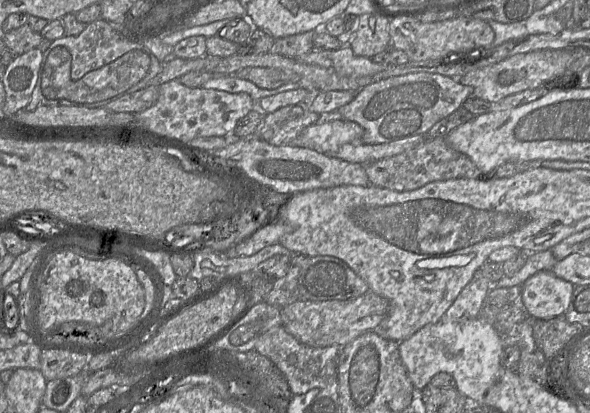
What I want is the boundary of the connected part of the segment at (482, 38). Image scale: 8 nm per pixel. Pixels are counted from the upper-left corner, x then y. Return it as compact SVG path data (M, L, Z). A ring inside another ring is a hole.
M400 16L390 20L388 32L392 45L404 51L411 61L442 59L452 52L471 53L475 51L482 57L486 57L492 52L495 38L494 31L487 21L464 17L424 23L417 18Z

